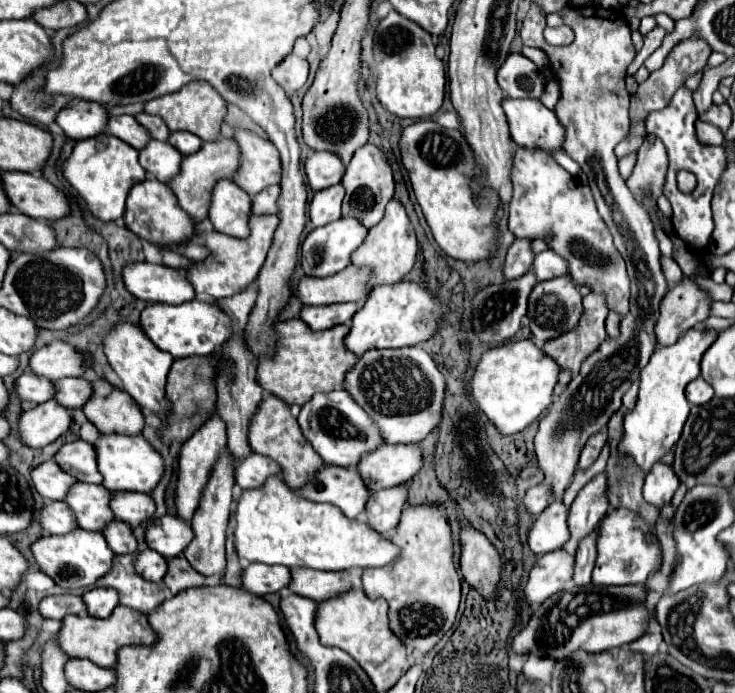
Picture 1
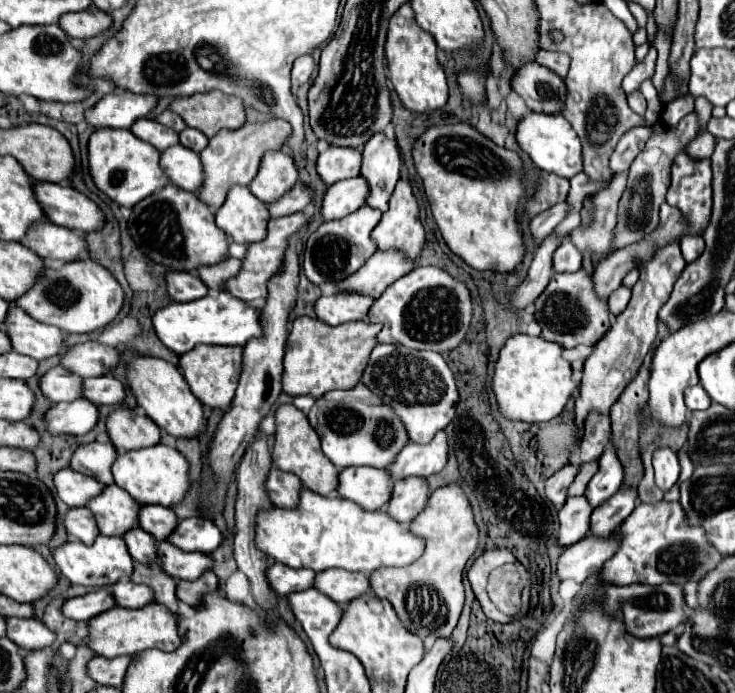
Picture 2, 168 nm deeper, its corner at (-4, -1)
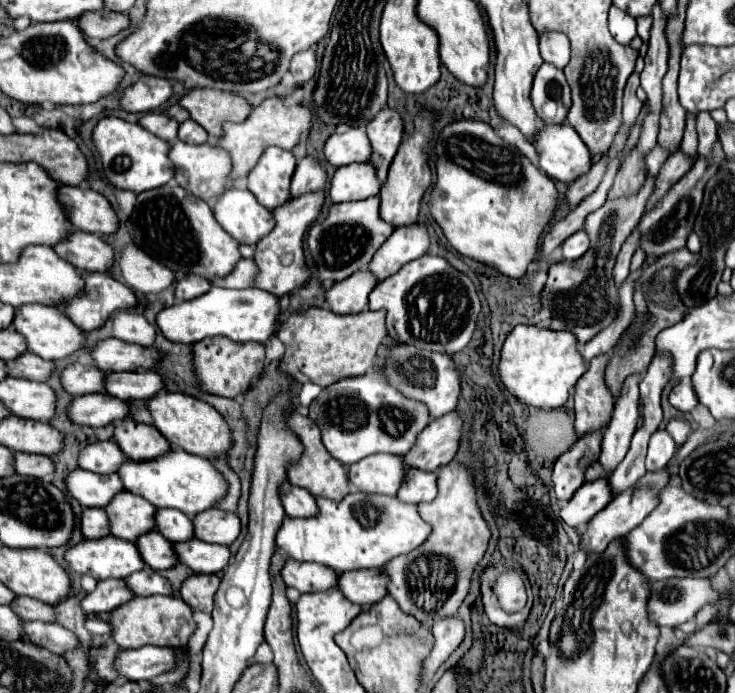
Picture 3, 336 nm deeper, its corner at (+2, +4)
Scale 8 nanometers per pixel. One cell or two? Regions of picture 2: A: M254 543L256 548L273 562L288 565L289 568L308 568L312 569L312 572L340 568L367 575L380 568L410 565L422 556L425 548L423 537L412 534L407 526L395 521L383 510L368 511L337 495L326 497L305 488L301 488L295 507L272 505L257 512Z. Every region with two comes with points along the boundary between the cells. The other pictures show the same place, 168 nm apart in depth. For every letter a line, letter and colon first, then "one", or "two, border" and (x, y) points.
A: one

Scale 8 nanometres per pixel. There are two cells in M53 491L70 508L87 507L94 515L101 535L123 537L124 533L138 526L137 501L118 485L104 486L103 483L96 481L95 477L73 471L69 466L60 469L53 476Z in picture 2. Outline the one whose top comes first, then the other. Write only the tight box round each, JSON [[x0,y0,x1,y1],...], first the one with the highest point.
[[53,466,104,508],[85,485,138,537]]

